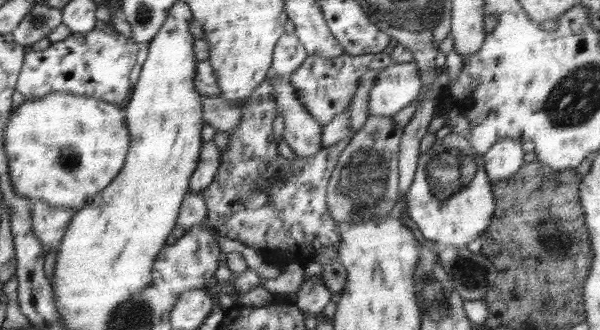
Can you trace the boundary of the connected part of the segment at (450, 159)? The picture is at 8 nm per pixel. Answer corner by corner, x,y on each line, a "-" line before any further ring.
453,133
444,138
436,138
427,151
419,154
416,172
406,195
406,211
426,240
441,248
467,246
489,227
491,215
495,211
495,198
483,161
483,155
479,155
463,136

